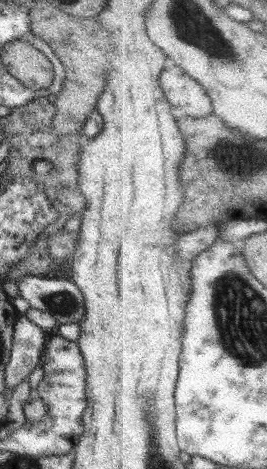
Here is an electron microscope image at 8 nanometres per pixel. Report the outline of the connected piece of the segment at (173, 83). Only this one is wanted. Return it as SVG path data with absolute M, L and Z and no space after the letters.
M179 65L163 72L163 87L173 107L183 108L191 117L204 118L216 113L207 88Z

